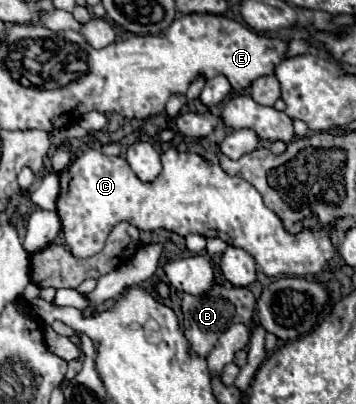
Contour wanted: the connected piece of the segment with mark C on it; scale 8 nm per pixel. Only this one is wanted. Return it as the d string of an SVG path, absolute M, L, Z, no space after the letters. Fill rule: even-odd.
M176 148L164 150L164 152L160 154L160 160L162 160L162 172L160 172L150 184L138 180L138 176L130 170L128 162L126 162L122 156L104 156L104 154L98 152L98 150L86 150L86 152L82 152L80 156L76 156L76 158L72 160L72 164L70 164L66 170L62 170L62 172L58 174L58 178L60 178L60 194L58 194L58 200L56 200L56 214L58 214L60 224L62 224L62 234L64 234L66 246L70 248L70 252L72 252L76 258L90 258L90 256L98 254L98 252L104 248L104 242L106 242L106 236L110 234L110 230L112 230L118 222L122 222L122 220L128 220L128 222L134 224L138 230L158 230L158 228L164 228L164 230L176 232L176 234L180 234L180 236L188 236L190 232L192 232L192 234L202 234L202 236L206 236L206 238L216 238L216 236L218 236L218 238L224 240L226 244L238 246L238 248L246 250L248 254L252 254L254 260L256 260L256 264L262 266L262 270L264 270L266 276L278 276L278 274L292 274L292 276L316 274L316 272L320 272L322 266L332 258L332 242L330 242L332 226L330 226L328 230L322 230L322 232L308 232L308 230L304 230L304 232L292 236L292 234L288 234L288 232L282 228L280 218L278 218L270 208L266 208L266 204L262 202L262 196L258 194L258 190L252 188L246 180L242 180L242 178L238 178L238 176L228 176L218 164L208 162L206 158L202 158L202 156L198 156L198 154L184 154L184 152L178 152Z

